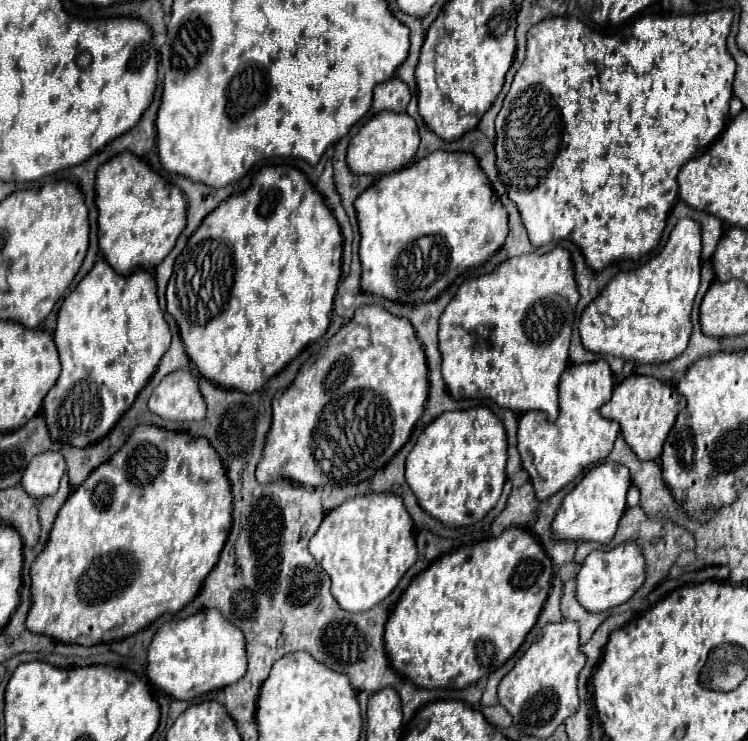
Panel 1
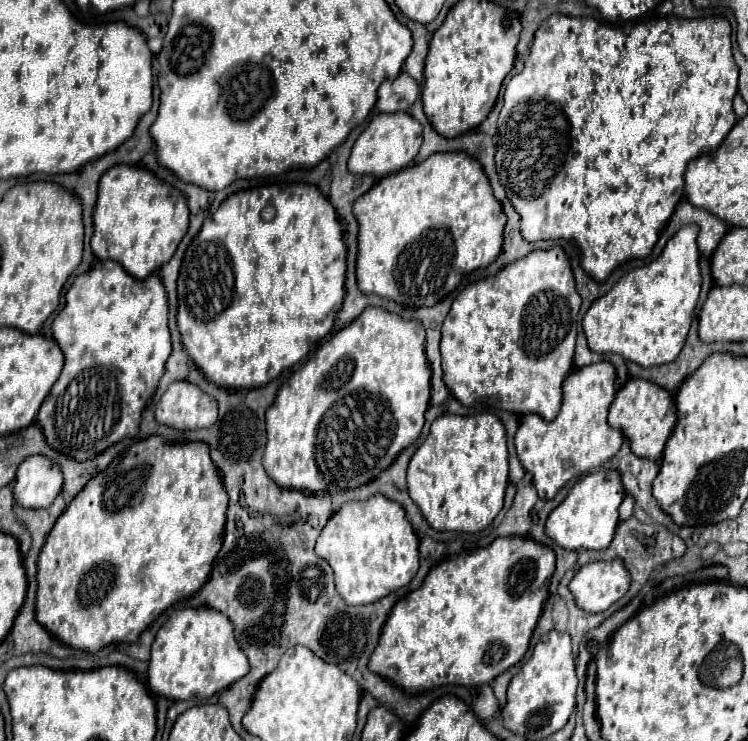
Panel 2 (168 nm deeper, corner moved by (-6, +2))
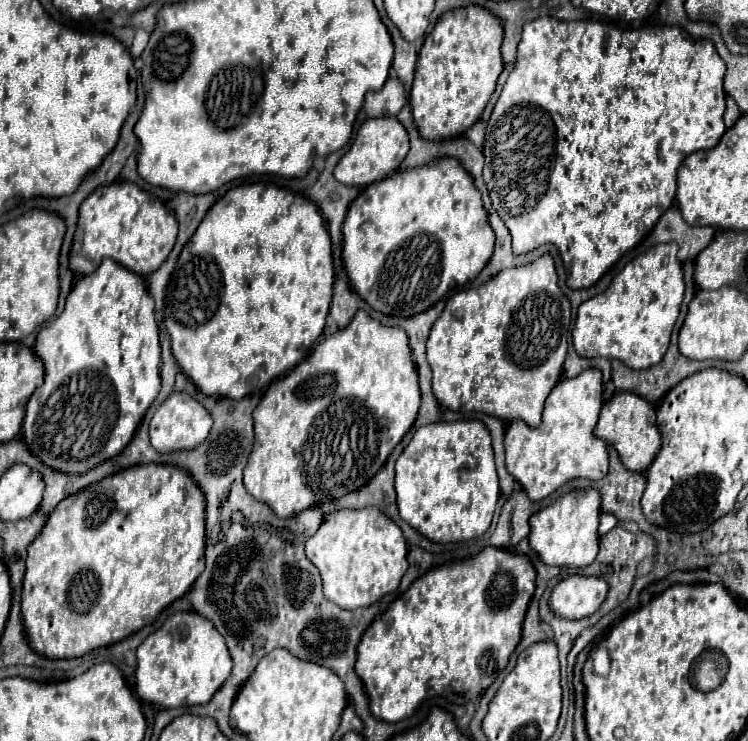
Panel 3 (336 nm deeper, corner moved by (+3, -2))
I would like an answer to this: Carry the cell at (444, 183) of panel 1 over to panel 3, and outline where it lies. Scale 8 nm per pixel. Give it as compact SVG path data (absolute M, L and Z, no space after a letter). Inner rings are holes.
M454 158L396 172L358 194L342 226L342 262L350 286L374 310L388 316L414 316L436 304L450 288L474 280L494 250L494 232L470 174Z

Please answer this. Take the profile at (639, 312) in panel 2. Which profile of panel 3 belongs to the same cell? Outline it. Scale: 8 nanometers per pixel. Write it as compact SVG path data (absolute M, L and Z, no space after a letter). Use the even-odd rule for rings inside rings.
M670 242L636 256L602 294L592 296L578 308L572 332L578 356L616 358L634 370L644 370L660 362L684 298L684 276L676 250L678 246Z

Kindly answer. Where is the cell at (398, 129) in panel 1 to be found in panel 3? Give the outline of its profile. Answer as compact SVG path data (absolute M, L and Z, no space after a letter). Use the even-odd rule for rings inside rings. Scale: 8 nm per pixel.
M368 118L364 120L364 126L358 128L350 150L336 164L334 178L346 186L368 186L396 172L408 150L408 132L396 118Z

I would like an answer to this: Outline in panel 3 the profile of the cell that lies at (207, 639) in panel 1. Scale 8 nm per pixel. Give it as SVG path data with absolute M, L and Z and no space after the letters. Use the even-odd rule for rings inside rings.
M176 612L138 646L136 694L142 702L160 708L200 706L210 702L212 694L230 676L230 670L230 652L212 622L196 612Z

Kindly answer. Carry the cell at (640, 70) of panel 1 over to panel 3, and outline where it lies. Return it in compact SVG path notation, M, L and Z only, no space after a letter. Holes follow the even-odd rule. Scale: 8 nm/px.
M536 18L524 24L522 40L518 44L518 58L512 74L508 76L500 98L492 110L486 128L484 142L484 182L490 192L490 200L502 222L512 234L514 254L528 254L544 244L558 248L566 266L570 288L588 288L600 280L600 276L614 266L630 248L634 248L658 222L660 214L668 210L676 194L676 170L686 156L698 150L710 150L726 132L724 126L724 60L718 56L710 40L690 40L676 26L652 26L640 30L622 30L610 22L578 20L560 22L556 18Z

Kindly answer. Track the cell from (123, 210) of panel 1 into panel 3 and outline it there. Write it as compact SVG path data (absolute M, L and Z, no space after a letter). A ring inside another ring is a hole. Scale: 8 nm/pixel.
M114 182L98 186L82 204L78 228L70 252L70 270L92 274L92 262L98 266L104 258L112 258L138 276L148 276L170 254L178 236L178 222L170 208L156 196L140 190L132 182Z

